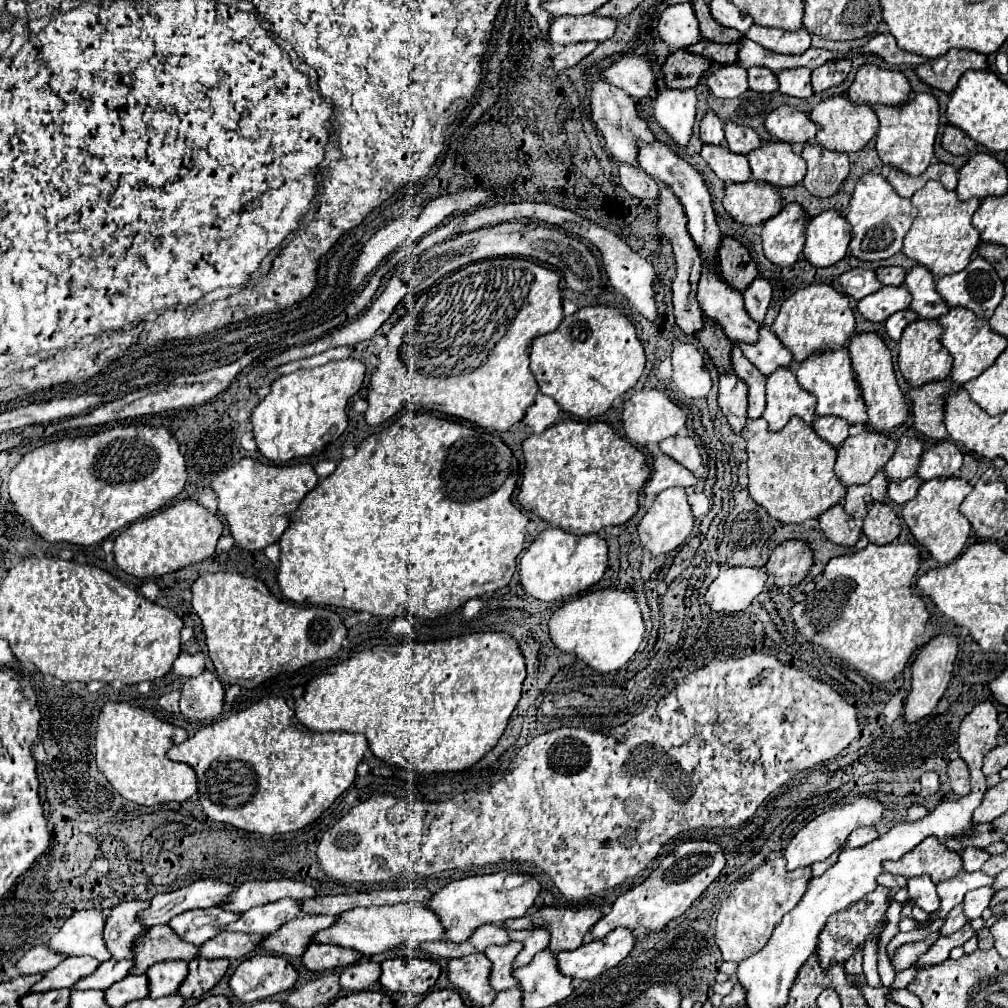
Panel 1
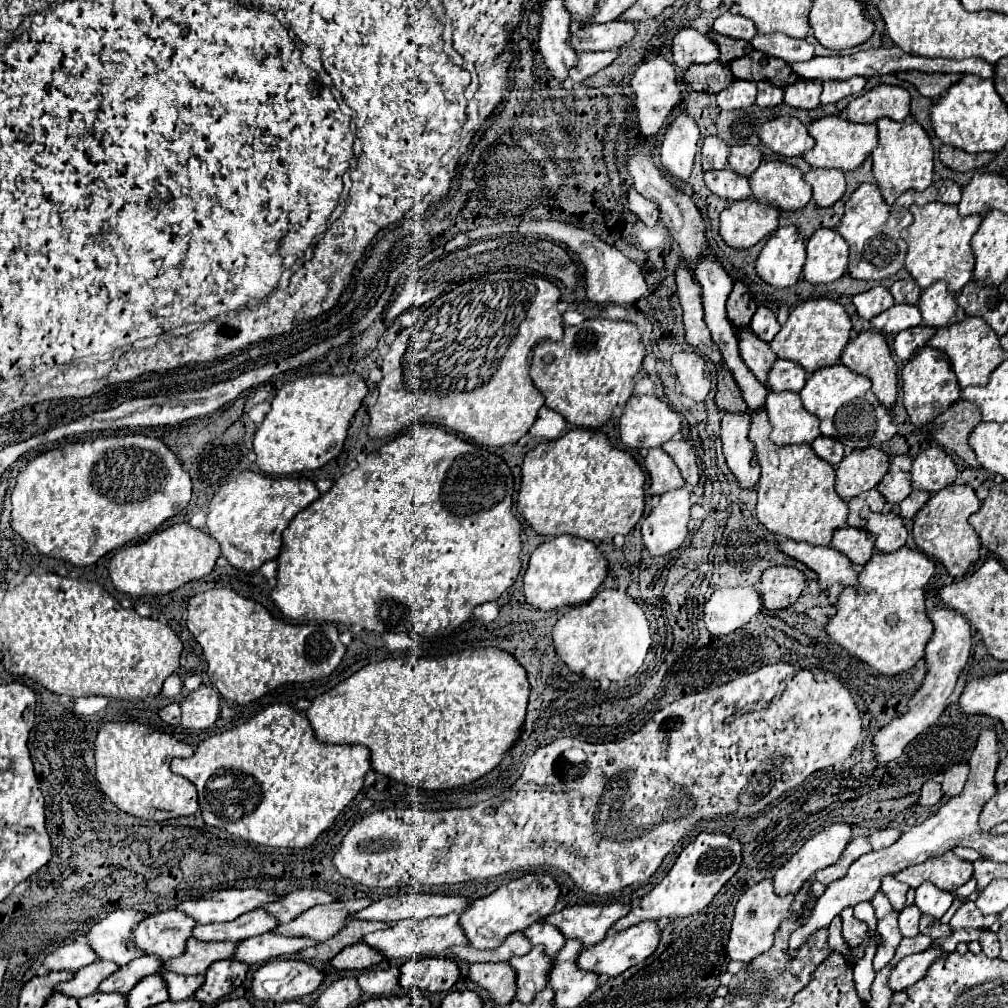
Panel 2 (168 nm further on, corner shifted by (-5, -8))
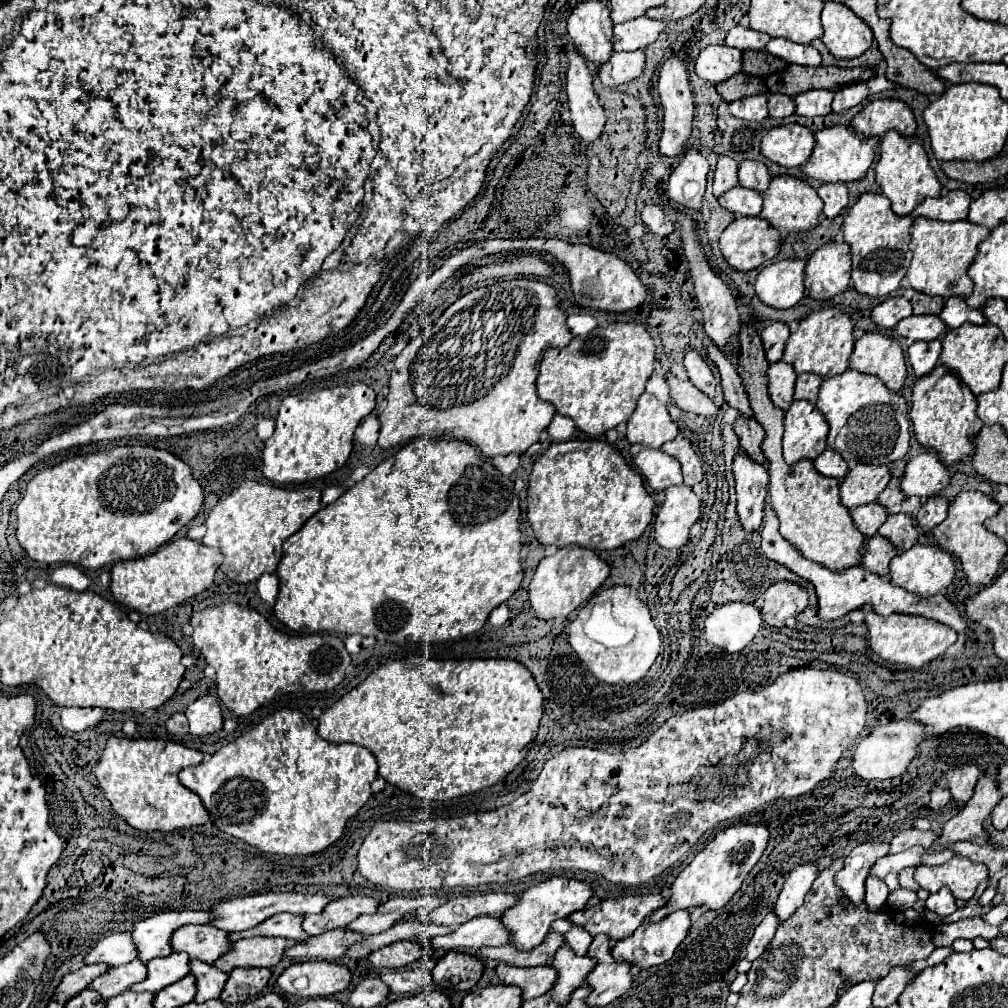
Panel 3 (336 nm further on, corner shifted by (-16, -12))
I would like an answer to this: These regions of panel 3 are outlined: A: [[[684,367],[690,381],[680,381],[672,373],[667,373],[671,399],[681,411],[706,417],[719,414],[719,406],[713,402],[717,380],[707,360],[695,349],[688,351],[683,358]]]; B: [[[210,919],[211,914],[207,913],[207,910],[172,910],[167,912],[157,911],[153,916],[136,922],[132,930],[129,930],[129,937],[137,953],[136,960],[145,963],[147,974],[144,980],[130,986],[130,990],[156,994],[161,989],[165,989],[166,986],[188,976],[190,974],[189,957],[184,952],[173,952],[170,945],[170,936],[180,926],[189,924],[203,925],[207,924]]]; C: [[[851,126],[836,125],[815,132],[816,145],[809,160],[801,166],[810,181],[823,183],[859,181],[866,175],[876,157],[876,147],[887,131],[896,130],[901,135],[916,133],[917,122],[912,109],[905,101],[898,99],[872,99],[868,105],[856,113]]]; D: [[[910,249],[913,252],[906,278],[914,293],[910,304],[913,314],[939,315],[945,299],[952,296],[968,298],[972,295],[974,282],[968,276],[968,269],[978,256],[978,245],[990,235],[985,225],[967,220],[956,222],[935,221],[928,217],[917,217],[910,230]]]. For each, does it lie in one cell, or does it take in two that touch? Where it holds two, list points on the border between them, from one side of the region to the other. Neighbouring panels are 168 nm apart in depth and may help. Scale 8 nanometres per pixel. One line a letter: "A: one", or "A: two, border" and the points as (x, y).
A: two, border (689, 381), (701, 390), (713, 399)
B: two, border (172, 951), (165, 956), (152, 958), (145, 964)
C: two, border (851, 126), (853, 130), (861, 134), (881, 137)
D: two, border (916, 291), (920, 290), (928, 294), (939, 295), (944, 299)

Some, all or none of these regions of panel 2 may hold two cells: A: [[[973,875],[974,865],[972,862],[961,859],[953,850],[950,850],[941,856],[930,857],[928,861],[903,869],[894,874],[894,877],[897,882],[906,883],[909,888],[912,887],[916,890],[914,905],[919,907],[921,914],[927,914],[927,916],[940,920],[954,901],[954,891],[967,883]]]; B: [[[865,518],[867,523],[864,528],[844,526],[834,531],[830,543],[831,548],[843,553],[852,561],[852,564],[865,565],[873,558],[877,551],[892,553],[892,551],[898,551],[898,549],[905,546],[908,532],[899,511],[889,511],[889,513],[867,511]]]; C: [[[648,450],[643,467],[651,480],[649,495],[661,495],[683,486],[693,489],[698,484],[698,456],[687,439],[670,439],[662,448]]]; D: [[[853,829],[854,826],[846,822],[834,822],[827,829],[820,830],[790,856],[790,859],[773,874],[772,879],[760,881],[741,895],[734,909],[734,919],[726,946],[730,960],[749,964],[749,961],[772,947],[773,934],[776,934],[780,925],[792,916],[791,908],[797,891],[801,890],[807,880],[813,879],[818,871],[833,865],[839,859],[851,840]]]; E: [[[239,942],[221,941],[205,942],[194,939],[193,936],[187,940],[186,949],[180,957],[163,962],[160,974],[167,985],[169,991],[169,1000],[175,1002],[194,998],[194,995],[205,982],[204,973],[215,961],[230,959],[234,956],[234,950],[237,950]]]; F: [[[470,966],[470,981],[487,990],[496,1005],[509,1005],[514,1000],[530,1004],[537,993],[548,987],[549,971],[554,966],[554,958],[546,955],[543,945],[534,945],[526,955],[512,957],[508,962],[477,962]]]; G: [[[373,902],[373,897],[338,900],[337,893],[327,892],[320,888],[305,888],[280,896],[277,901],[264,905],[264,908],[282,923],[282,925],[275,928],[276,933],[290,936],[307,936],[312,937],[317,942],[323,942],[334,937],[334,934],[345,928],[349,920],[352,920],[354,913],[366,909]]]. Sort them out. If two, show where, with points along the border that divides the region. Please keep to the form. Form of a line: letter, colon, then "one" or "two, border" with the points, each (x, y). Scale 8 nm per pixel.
A: two, border (915, 889), (923, 881), (929, 881), (942, 890), (953, 894)
B: two, border (863, 528), (873, 536), (877, 550)
C: two, border (662, 448), (677, 467), (686, 485)
D: two, border (772, 879), (773, 890), (778, 896), (787, 893), (794, 894)
E: two, border (162, 974), (168, 969), (182, 974), (203, 974)
F: two, border (507, 962), (512, 966), (516, 974), (516, 999)
G: two, border (337, 900), (316, 904), (289, 922), (282, 923)

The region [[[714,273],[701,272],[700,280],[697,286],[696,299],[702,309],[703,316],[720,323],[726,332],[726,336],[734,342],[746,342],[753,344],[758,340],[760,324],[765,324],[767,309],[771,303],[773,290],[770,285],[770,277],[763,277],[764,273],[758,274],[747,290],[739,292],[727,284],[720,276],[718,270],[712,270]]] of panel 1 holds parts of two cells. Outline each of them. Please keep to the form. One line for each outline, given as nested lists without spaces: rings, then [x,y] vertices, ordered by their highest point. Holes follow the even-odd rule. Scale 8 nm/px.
[[[712,270],[714,273],[701,272],[700,280],[697,286],[696,299],[702,309],[703,316],[720,323],[726,332],[726,336],[734,342],[746,342],[753,344],[758,340],[760,324],[751,319],[746,311],[743,301],[743,292],[733,289],[720,276],[718,270]]]
[[[762,272],[758,274],[747,290],[743,291],[746,311],[751,319],[759,324],[765,324],[765,316],[773,296],[770,277],[766,276],[764,279],[763,275]]]

